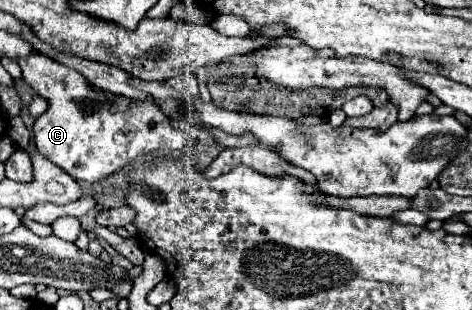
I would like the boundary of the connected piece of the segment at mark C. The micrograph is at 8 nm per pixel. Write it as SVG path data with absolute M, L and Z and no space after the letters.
M33 54L33 58L25 58L25 62L19 62L21 70L23 70L23 80L39 94L47 100L47 112L43 112L37 120L35 120L35 144L41 150L41 154L45 154L51 162L55 162L57 166L61 166L67 174L71 174L77 180L83 182L101 182L107 176L125 170L131 162L135 162L137 158L145 156L145 154L153 154L157 150L167 150L167 152L179 152L183 148L187 148L187 144L191 142L191 138L187 136L185 130L175 128L169 118L161 112L159 106L155 106L151 100L135 100L135 98L125 98L125 96L117 96L99 88L93 88L91 82L87 82L87 78L83 74L79 74L73 68L61 66L59 62L51 60L45 54Z

